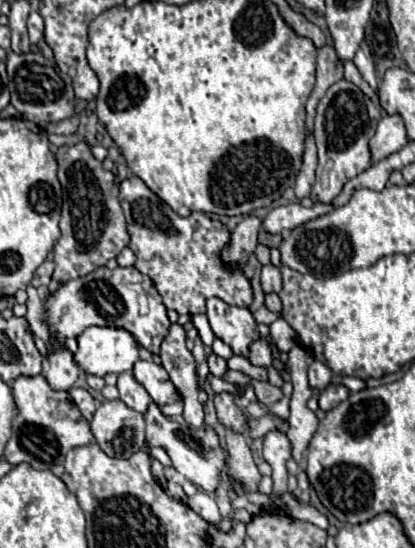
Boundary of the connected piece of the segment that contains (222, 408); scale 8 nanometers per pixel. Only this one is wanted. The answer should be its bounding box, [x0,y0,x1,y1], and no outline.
[215,393,247,433]

